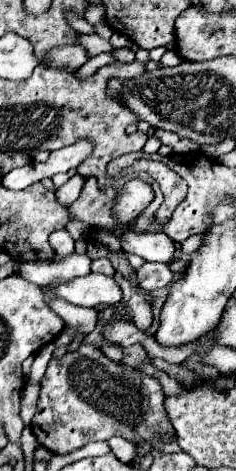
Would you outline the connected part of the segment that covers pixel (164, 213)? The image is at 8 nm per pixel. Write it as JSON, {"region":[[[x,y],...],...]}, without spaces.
{"region":[[[147,159],[138,160],[132,166],[122,171],[147,171],[152,178],[159,183],[164,200],[159,211],[155,213],[155,220],[157,220],[159,224],[167,224],[175,208],[183,202],[183,198],[185,198],[185,194],[187,194],[187,184],[185,184],[185,180],[183,180],[177,172],[173,172],[171,168],[167,168],[166,164]]]}

